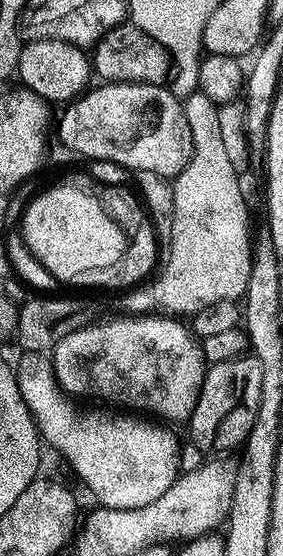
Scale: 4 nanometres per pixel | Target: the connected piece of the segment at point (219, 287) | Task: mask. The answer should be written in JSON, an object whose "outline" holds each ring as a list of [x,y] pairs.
{"outline":[[[192,96],[184,102],[186,120],[192,133],[192,155],[186,168],[171,183],[174,196],[173,240],[166,247],[168,259],[163,259],[164,271],[160,270],[155,275],[157,278],[153,286],[135,291],[137,300],[146,309],[143,311],[163,311],[168,316],[195,316],[210,308],[210,304],[243,299],[247,292],[247,282],[251,280],[252,249],[250,232],[248,234],[248,210],[244,207],[246,190],[240,184],[240,174],[224,143],[224,130],[220,127],[220,114],[216,110],[219,110],[217,103],[203,96]]]}

